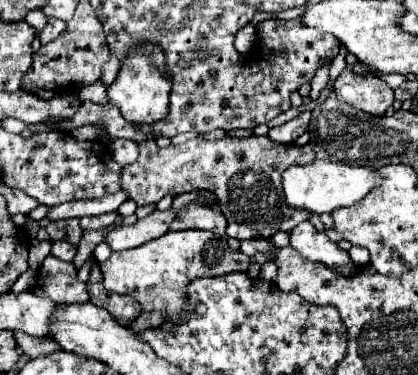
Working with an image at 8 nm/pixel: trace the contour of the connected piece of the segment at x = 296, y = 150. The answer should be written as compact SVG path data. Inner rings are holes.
M224 137L218 141L190 139L182 145L160 149L154 139L140 141L140 157L134 165L122 169L122 189L138 205L156 205L166 195L186 193L190 189L212 191L228 219L226 233L234 239L268 237L276 231L290 231L308 219L308 211L290 209L284 201L280 175L290 165L314 161L312 145L274 143L268 137Z

